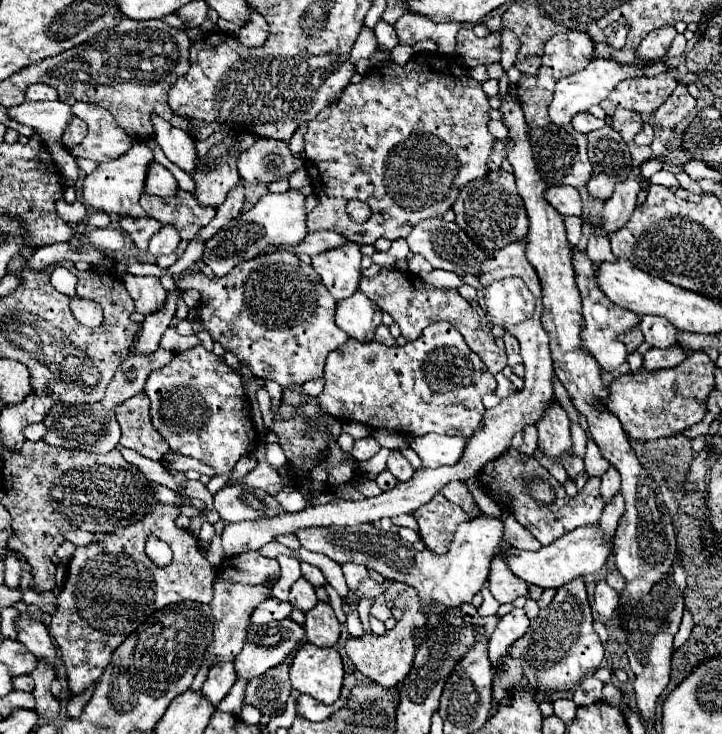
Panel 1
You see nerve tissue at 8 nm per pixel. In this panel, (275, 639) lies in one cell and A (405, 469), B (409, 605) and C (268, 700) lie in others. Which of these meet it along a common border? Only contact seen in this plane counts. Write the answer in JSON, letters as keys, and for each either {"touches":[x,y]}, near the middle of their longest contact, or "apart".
{"A":"apart","B":"apart","C":{"touches":[270,668]}}

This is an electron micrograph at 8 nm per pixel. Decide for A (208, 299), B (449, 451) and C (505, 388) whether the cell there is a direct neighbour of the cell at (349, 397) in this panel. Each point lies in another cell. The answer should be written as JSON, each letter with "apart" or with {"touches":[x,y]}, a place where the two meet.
{"A":{"touches":[329,353]},"B":{"touches":[437,433]},"C":{"touches":[496,382]}}

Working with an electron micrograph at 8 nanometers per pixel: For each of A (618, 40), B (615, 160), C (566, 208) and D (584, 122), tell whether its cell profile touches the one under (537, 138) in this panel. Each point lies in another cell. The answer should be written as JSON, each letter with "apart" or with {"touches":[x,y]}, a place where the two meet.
{"A":"apart","B":{"touches":[589,160]},"C":{"touches":[564,185]},"D":{"touches":[577,129]}}

